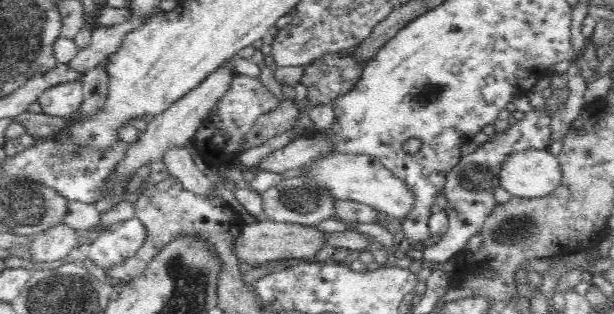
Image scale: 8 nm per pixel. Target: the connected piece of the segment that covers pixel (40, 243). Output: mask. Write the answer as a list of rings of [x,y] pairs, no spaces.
[[[66,222],[57,223],[57,225],[45,229],[42,233],[34,237],[31,251],[35,253],[35,262],[53,262],[65,258],[72,249],[79,247],[79,237],[83,233],[84,231]]]

